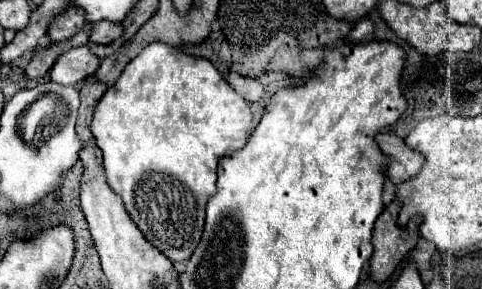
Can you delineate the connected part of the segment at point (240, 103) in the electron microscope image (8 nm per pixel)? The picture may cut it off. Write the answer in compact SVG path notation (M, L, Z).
M159 41L149 43L99 101L91 131L103 151L107 183L121 197L145 239L173 263L187 261L193 255L205 225L205 205L215 195L217 165L245 147L253 133L251 119L249 103L227 85L211 61L189 57Z

